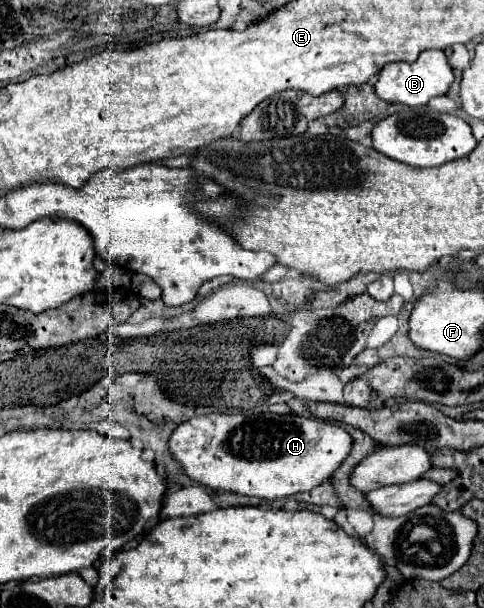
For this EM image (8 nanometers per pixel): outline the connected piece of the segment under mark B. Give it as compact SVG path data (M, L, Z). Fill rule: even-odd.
M436 49L436 51L420 53L420 57L414 63L386 65L380 71L374 89L376 89L376 95L380 99L388 101L388 103L402 103L402 105L408 105L408 107L422 107L430 99L446 95L452 81L454 81L454 73L452 73L452 67L448 63L448 57L446 57L444 51Z

